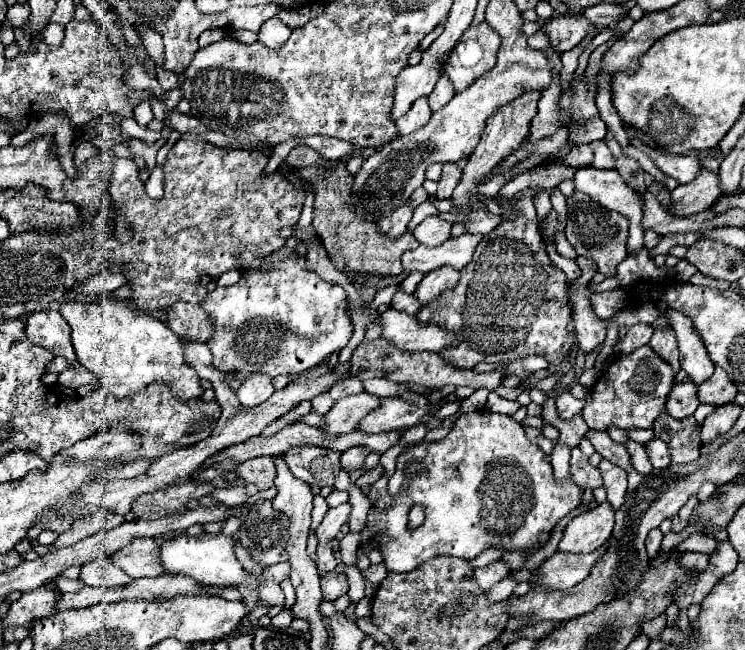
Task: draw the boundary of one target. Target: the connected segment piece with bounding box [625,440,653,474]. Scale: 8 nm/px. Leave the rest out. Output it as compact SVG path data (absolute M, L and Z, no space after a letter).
M629 440L625 446L627 446L629 454L631 454L631 462L633 462L633 466L635 466L637 472L643 472L645 474L645 472L651 472L653 470L653 466L649 462L649 456L647 456L647 450L645 450L645 444L635 442L635 440Z

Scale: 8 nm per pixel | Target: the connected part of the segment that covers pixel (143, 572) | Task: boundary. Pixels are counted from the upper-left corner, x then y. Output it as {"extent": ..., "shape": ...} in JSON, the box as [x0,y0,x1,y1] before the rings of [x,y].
{"extent":[111,538,167,578],"shape":[[[137,538],[129,546],[117,550],[111,560],[131,578],[145,578],[145,576],[153,578],[167,572],[157,556],[159,556],[159,544],[153,538]]]}

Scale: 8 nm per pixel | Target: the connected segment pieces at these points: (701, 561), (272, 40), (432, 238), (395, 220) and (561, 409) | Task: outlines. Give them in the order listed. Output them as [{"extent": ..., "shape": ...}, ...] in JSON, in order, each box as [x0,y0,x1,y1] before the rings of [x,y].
[{"extent":[677,552,709,570],"shape":[[[683,552],[677,564],[687,570],[705,570],[709,564],[709,556],[701,552]]]},{"extent":[259,16,291,48],"shape":[[[273,16],[271,20],[267,20],[261,30],[259,30],[259,42],[269,46],[269,48],[279,48],[285,44],[285,40],[289,38],[291,28],[287,28],[279,16]]]},{"extent":[413,216,451,246],"shape":[[[427,216],[413,230],[413,236],[425,246],[437,246],[437,244],[443,244],[449,238],[449,232],[451,232],[451,222],[441,220],[439,216]]]},{"extent":[379,202,415,238],"shape":[[[405,202],[405,204],[399,206],[397,210],[393,210],[391,214],[383,216],[383,218],[379,220],[381,232],[389,234],[391,238],[399,238],[401,234],[405,234],[407,224],[409,224],[409,220],[411,220],[411,216],[413,216],[413,210],[415,210],[415,208],[409,206],[409,202]]]},{"extent":[555,390,585,420],"shape":[[[569,390],[563,392],[563,394],[559,394],[559,396],[555,398],[555,404],[557,404],[557,414],[559,414],[563,420],[571,420],[571,418],[577,416],[577,414],[583,410],[583,406],[585,406],[585,402],[573,398]]]}]

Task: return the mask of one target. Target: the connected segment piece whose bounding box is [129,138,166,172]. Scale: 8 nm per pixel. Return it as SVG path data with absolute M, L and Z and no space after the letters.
M160 138L153 144L146 144L139 139L134 139L130 144L134 157L142 157L146 162L146 168L149 172L156 166L156 154L158 150L165 144L166 140Z

